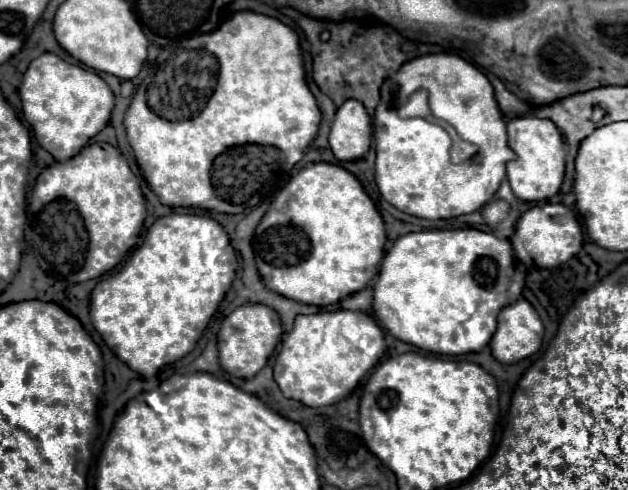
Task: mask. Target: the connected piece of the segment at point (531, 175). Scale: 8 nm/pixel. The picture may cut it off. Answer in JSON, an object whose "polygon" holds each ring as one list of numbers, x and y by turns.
{"polygon":[[525,115,508,121,508,145,516,153,516,159,507,164,507,179,514,195,522,201,544,201,554,197,560,191,565,175,565,144,558,127,550,119,538,119,534,115]]}

